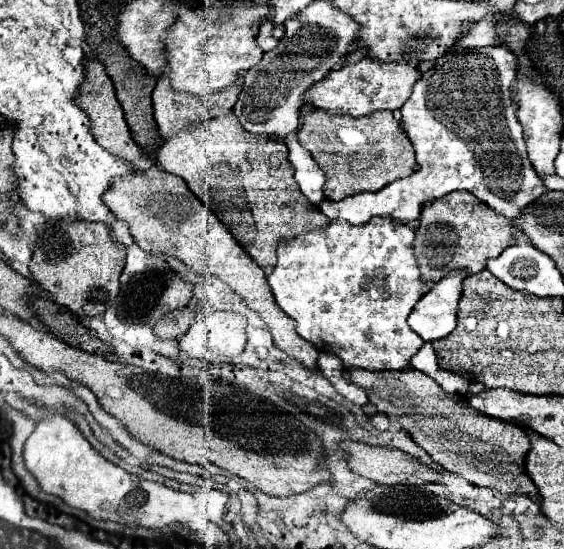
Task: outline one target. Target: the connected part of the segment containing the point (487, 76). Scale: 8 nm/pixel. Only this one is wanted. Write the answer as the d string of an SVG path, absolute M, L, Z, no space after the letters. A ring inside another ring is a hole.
M485 46L485 48L459 48L447 52L435 60L435 64L415 82L409 100L401 106L401 122L405 124L405 132L415 150L417 170L393 184L387 184L379 192L355 194L339 202L323 200L319 210L329 220L345 220L355 226L363 226L371 220L371 216L389 216L403 224L409 224L419 218L419 210L425 202L433 202L451 194L455 190L467 190L491 210L505 218L519 216L531 202L535 202L543 192L543 180L535 176L531 162L525 152L525 140L521 132L521 124L517 120L517 102L513 100L513 80L517 78L517 56L505 46Z

